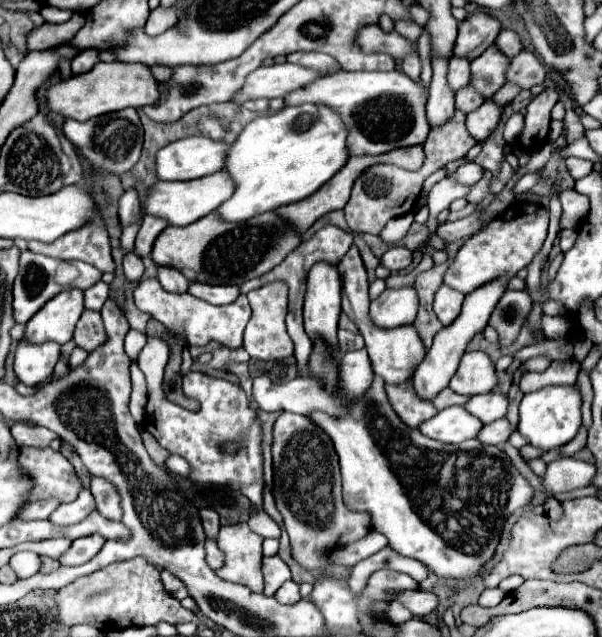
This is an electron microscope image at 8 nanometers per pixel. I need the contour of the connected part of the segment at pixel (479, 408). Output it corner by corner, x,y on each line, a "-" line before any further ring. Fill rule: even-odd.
489,392
489,394
477,394
473,396
465,408
477,416
483,424
491,424
497,418
503,418
507,414
509,408
509,400
507,396
499,394
499,392

